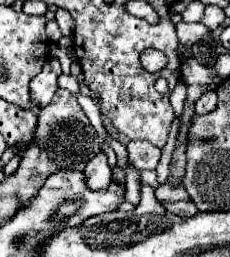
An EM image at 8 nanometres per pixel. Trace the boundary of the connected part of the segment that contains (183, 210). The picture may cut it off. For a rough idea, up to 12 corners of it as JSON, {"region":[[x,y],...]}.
{"region":[[170,201],[164,207],[170,213],[190,217],[198,213],[192,201]]}

